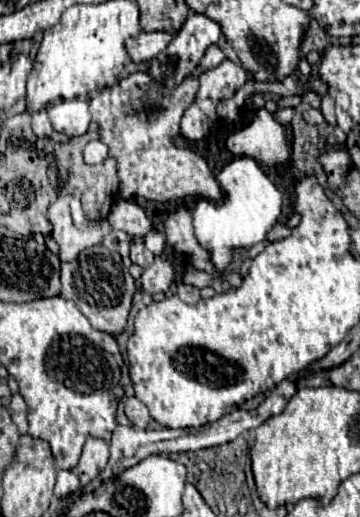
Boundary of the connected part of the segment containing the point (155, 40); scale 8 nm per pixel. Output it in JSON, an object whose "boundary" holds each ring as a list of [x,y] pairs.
{"boundary":[[[154,31],[154,33],[140,33],[136,39],[130,39],[126,47],[128,47],[132,61],[140,63],[140,61],[154,59],[158,53],[162,53],[168,47],[170,41],[172,41],[170,33]]]}

